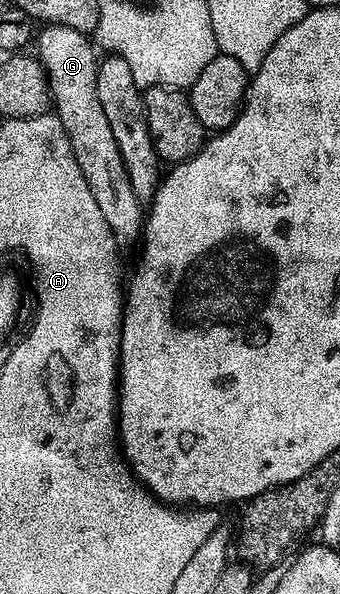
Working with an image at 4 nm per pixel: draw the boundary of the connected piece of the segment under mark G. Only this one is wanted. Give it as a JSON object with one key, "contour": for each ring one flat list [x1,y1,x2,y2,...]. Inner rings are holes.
{"contour":[[46,24,42,29,45,30,42,33,40,30,35,37,35,56,45,68,51,105,63,123,63,131,67,131,75,163,79,163,79,171,83,171,83,179,87,179,87,187,91,187,91,195,95,195,95,203,99,203,99,211,103,211,113,238,118,243,140,242,146,214,143,202,131,191,131,179,123,155,119,155,119,143,115,143,115,135,111,135,111,123,107,123,107,115,103,115,97,98,98,50,94,42,86,34,75,31,75,27]]}

